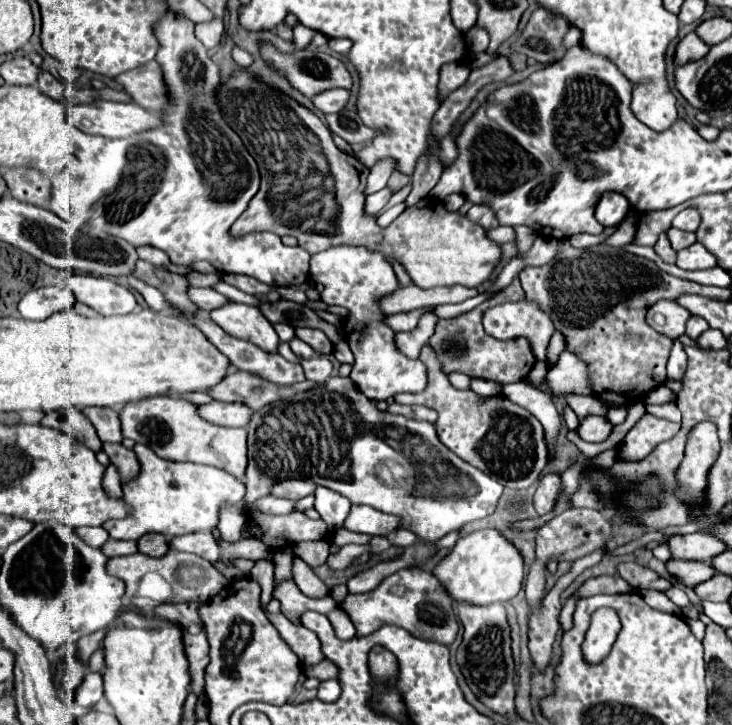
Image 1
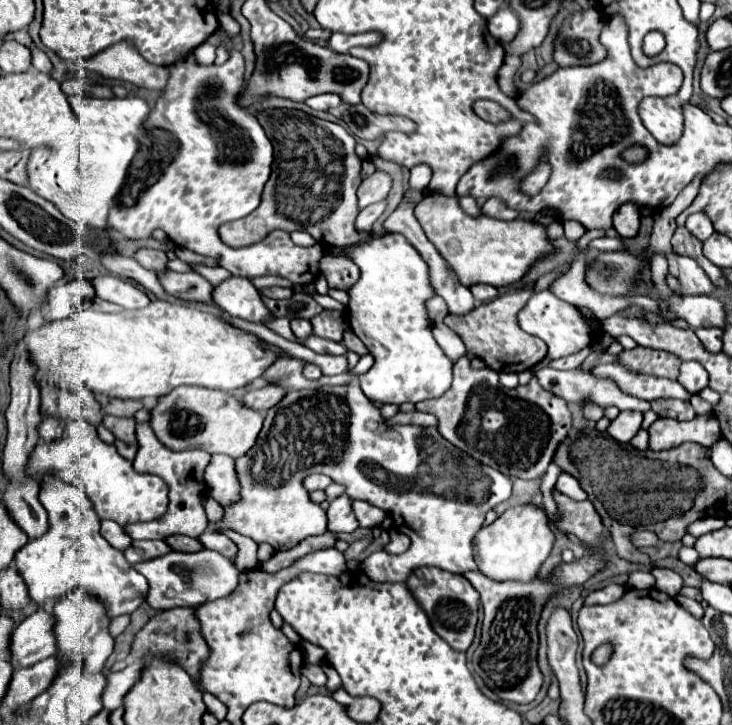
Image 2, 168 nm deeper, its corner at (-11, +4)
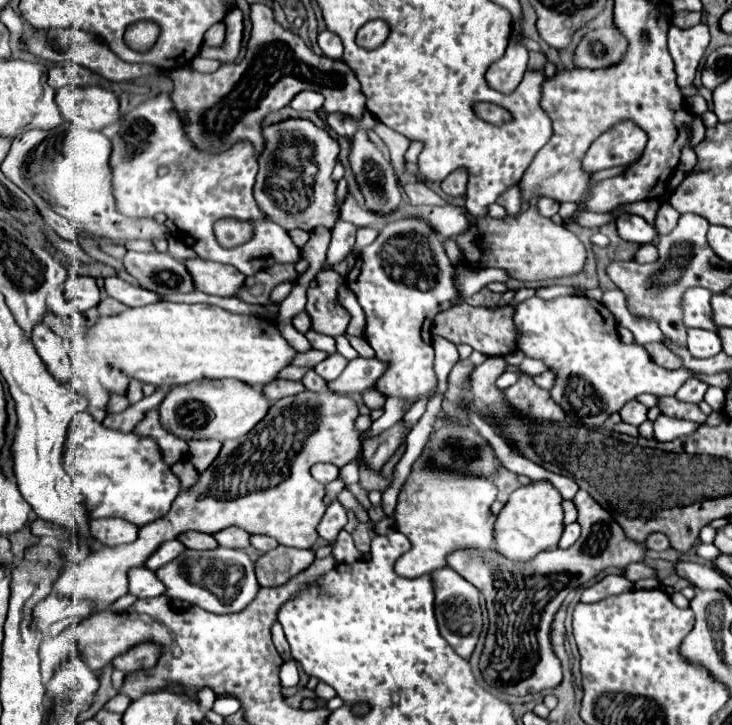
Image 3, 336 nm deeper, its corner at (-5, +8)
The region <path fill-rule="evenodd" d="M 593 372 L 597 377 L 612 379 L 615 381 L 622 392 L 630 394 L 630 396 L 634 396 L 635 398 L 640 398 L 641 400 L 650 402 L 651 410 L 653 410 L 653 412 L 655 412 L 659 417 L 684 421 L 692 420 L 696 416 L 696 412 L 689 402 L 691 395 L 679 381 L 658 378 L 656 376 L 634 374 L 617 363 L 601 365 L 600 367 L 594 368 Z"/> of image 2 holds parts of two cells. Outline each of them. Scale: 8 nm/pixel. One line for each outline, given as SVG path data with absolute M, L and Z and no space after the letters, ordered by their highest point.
M617 363L601 365L594 368L593 372L597 377L615 381L622 392L647 402L655 401L659 398L690 400L689 391L676 380L634 374Z
M659 398L651 401L651 410L659 417L673 418L674 420L692 420L696 412L689 401L679 399Z

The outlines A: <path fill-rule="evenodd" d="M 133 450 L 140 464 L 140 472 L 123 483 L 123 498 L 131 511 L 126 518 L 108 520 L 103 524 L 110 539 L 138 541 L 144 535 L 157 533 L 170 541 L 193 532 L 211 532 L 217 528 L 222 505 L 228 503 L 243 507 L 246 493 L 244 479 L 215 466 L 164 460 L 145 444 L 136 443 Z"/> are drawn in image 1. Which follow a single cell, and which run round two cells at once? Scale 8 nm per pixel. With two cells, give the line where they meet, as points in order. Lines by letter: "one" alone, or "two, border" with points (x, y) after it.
A: one

